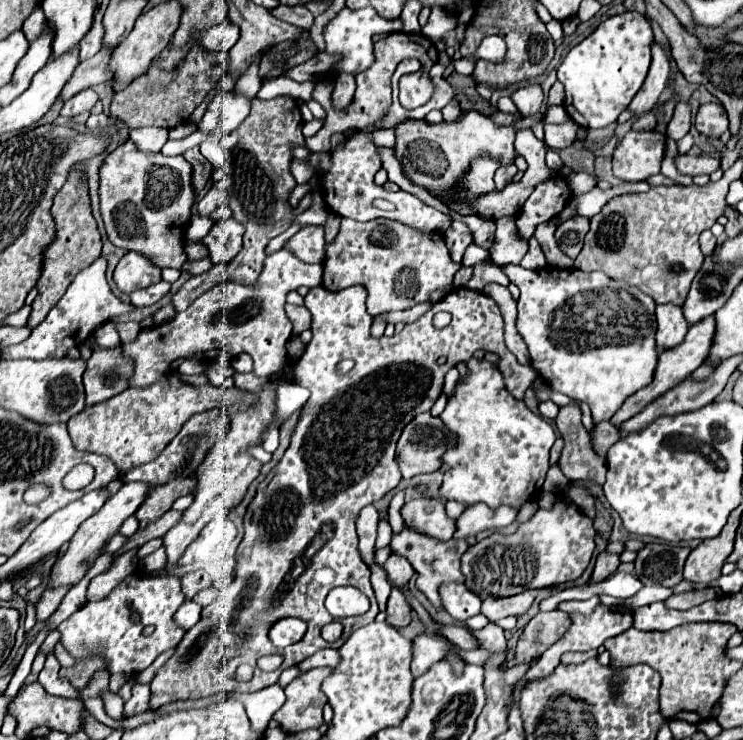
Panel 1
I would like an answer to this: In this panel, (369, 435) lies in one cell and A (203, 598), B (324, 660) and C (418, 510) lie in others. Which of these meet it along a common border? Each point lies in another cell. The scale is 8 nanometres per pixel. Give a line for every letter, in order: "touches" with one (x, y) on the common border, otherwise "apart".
A: touches (213, 602)
B: touches (316, 652)
C: apart

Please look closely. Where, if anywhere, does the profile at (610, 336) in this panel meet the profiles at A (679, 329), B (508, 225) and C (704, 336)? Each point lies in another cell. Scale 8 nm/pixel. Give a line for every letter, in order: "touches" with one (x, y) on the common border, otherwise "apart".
A: touches (655, 330)
B: touches (510, 264)
C: touches (638, 390)

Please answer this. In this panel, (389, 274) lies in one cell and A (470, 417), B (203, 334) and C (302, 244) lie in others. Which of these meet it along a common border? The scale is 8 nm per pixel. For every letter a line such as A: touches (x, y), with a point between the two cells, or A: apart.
A: apart
B: touches (322, 274)
C: touches (325, 253)

